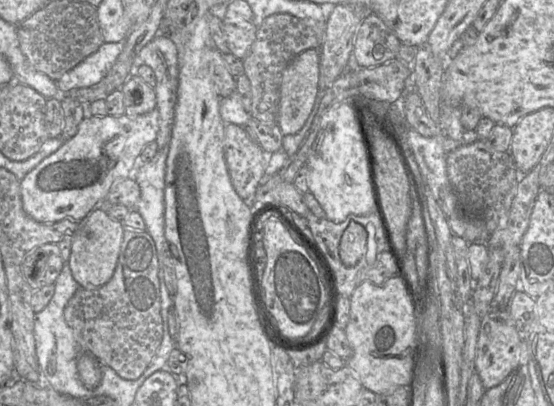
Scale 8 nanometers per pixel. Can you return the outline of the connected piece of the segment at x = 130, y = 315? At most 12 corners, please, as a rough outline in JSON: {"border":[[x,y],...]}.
{"border":[[123,227],[111,279],[64,308],[81,349],[126,380],[162,341],[158,255]]}

